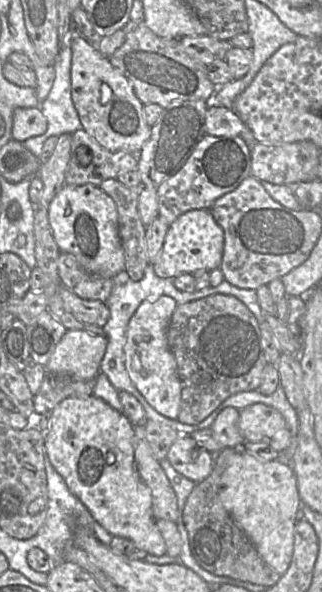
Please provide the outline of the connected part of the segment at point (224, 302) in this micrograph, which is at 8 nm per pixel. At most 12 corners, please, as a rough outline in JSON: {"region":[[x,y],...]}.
{"region":[[238,298],[178,304],[177,420],[257,391],[267,362]]}

